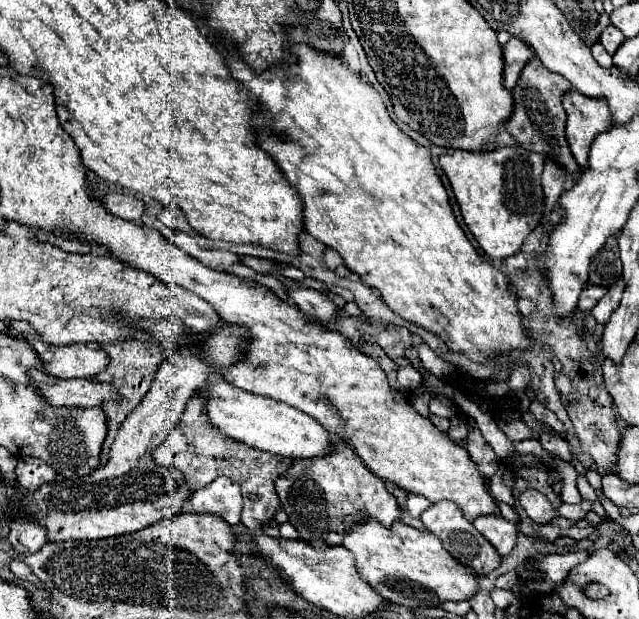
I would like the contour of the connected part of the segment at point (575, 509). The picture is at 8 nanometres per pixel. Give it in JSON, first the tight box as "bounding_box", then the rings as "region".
{"bounding_box":[558,501,590,521],"region":[[[582,501],[582,503],[578,503],[578,505],[566,505],[566,503],[562,503],[560,505],[560,509],[558,509],[558,513],[562,515],[562,517],[566,517],[568,521],[582,521],[584,517],[586,517],[586,513],[590,511],[590,501]]]}

